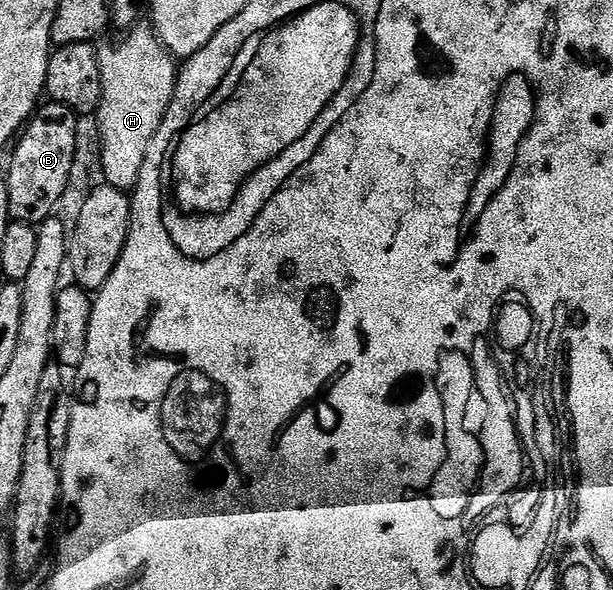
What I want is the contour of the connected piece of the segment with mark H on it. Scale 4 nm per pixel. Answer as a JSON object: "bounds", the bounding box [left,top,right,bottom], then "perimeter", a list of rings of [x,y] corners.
{"bounds":[96,24,179,191],"perimeter":[[[145,24],[129,30],[123,41],[98,49],[102,98],[96,120],[102,136],[101,180],[123,191],[133,190],[137,185],[140,167],[144,167],[144,155],[148,155],[156,131],[160,131],[178,82],[179,66],[175,58],[162,46],[153,28]]]}

